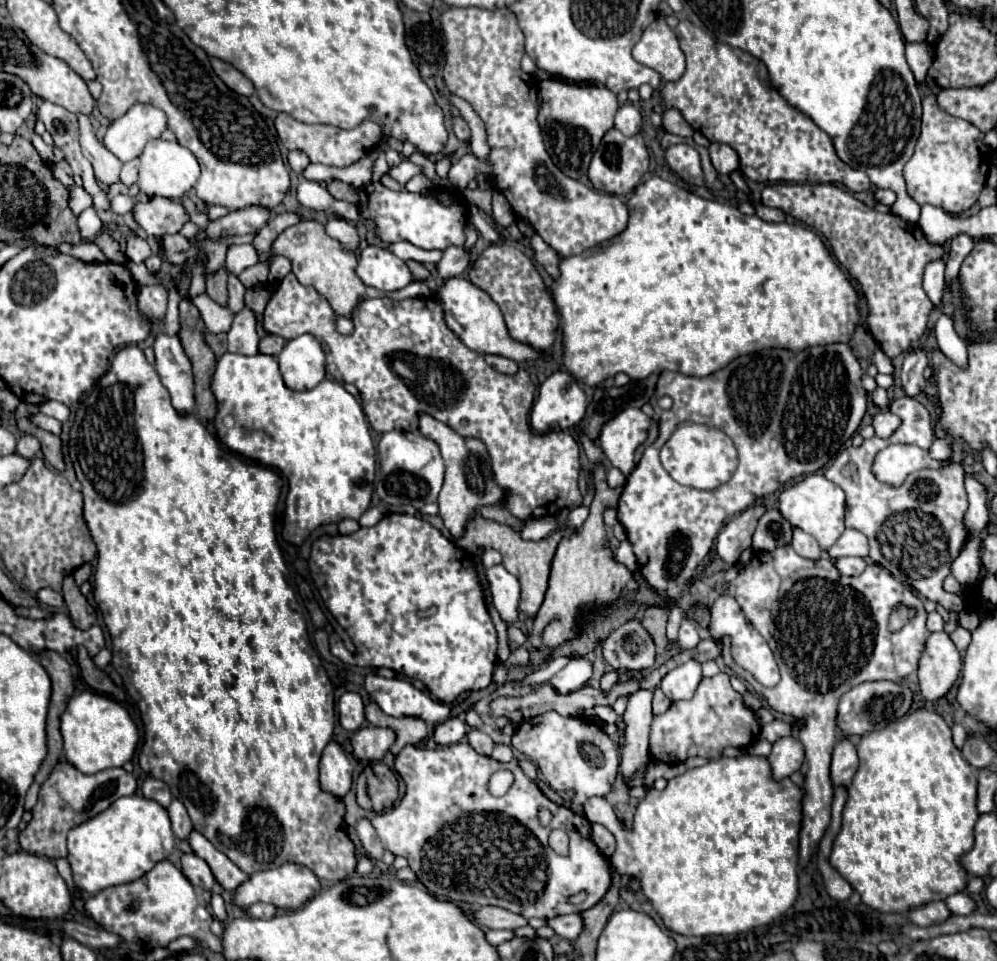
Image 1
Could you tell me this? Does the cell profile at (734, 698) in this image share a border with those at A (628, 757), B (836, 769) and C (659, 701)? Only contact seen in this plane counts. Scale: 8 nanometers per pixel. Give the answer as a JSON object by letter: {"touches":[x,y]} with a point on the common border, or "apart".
{"A":{"touches":[649,738]},"B":"apart","C":{"touches":[665,710]}}

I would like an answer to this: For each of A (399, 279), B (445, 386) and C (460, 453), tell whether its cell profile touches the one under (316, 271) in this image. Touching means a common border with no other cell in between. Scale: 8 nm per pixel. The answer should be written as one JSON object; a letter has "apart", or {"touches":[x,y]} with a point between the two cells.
{"A":{"touches":[362,281]},"B":{"touches":[316,290]},"C":"apart"}

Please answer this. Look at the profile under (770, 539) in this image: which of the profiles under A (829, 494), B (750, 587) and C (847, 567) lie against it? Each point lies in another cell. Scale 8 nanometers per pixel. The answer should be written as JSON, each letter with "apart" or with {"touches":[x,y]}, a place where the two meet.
{"A":{"touches":[785,517]},"B":{"touches":[773,548]},"C":"apart"}

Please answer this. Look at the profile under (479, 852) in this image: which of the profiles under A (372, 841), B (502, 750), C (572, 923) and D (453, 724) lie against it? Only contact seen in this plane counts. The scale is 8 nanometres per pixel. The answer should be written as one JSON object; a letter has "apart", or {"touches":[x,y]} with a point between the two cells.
{"A":{"touches":[376,833]},"B":{"touches":[502,761]},"C":{"touches":[563,914]},"D":{"touches":[450,744]}}

